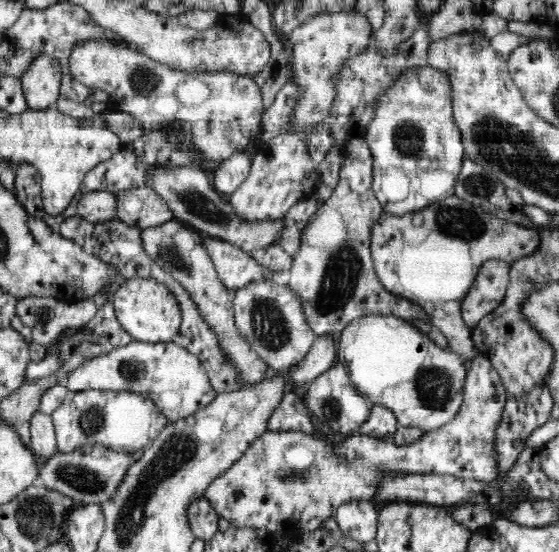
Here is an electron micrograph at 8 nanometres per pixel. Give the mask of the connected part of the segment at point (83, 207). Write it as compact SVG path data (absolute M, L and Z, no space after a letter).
M90 191L83 194L77 208L78 215L90 223L116 219L116 195L109 191Z

